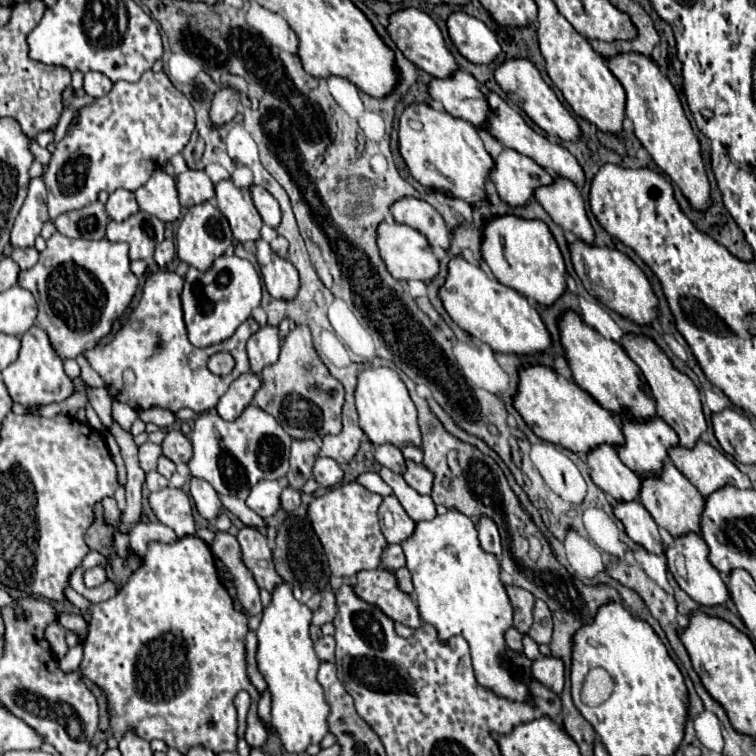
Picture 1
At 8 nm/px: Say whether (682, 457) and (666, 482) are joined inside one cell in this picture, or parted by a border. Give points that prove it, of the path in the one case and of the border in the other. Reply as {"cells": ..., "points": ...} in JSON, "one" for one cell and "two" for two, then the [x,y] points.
{"cells":"two","points":[[668,459],[698,489],[698,492],[705,497]]}

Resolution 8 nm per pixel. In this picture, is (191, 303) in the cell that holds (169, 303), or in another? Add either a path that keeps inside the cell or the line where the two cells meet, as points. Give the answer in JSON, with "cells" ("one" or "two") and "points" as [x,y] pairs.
{"cells":"two","points":[[183,273],[185,278],[185,284],[184,289],[181,293],[181,303],[184,322],[187,328],[188,340],[190,340],[190,342],[192,343]]}

